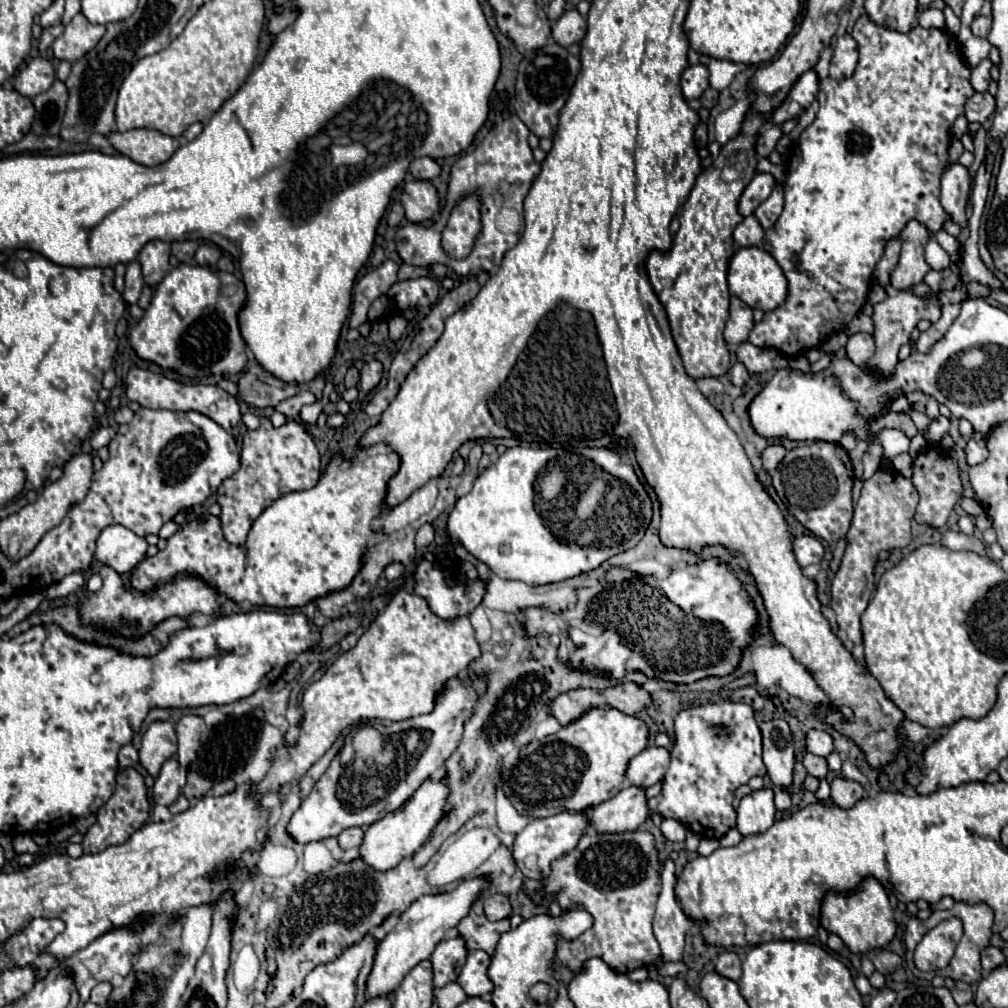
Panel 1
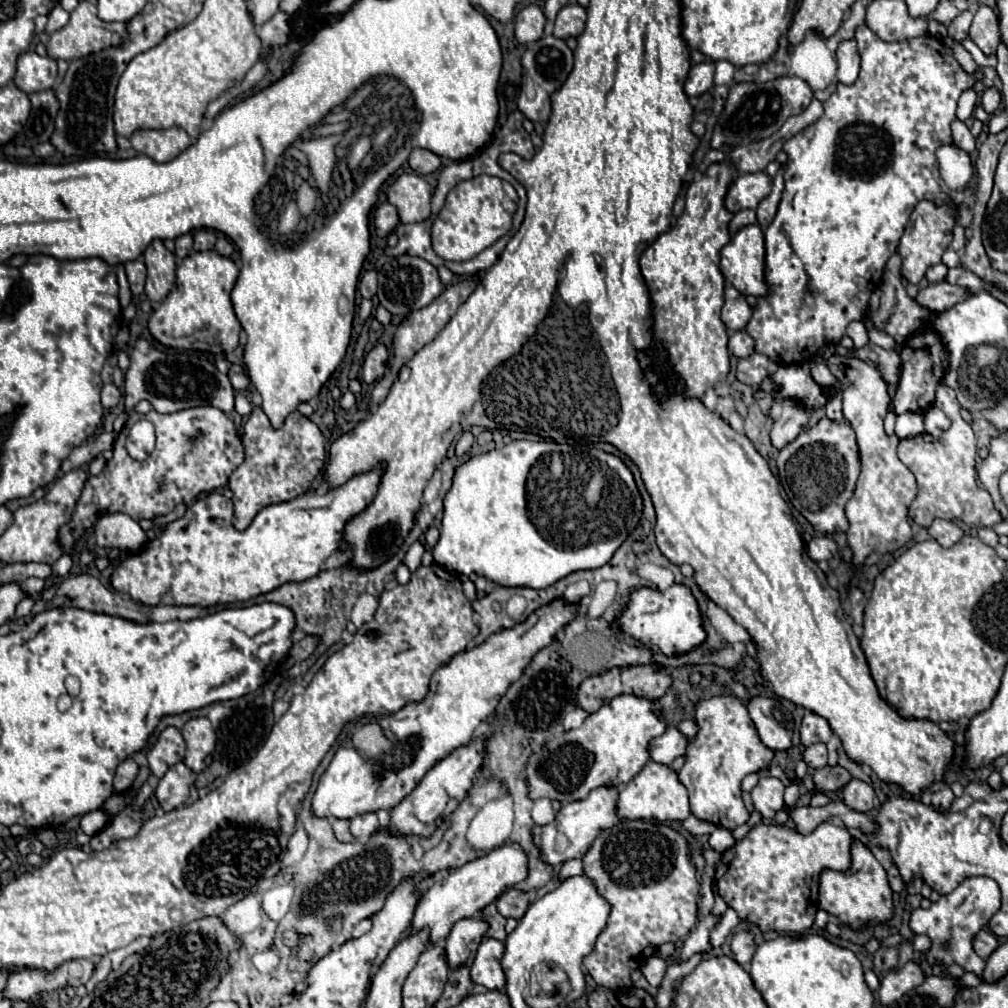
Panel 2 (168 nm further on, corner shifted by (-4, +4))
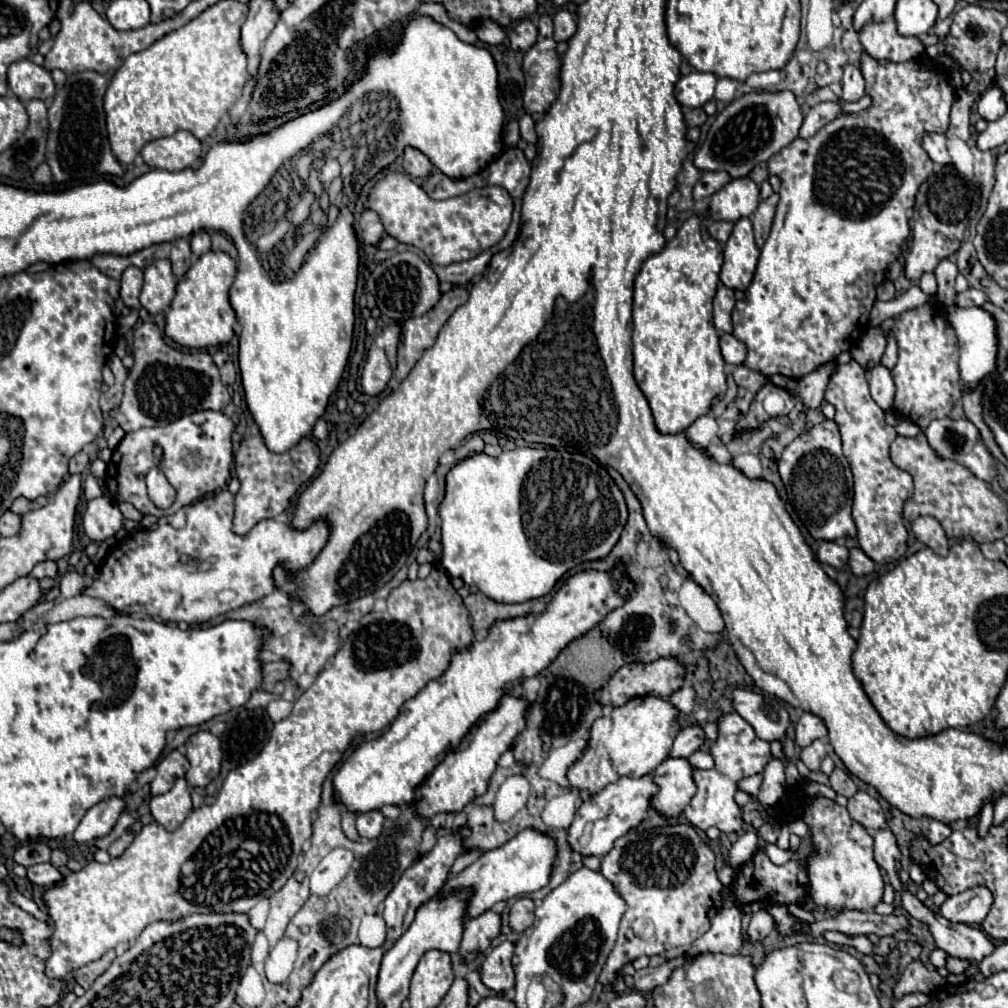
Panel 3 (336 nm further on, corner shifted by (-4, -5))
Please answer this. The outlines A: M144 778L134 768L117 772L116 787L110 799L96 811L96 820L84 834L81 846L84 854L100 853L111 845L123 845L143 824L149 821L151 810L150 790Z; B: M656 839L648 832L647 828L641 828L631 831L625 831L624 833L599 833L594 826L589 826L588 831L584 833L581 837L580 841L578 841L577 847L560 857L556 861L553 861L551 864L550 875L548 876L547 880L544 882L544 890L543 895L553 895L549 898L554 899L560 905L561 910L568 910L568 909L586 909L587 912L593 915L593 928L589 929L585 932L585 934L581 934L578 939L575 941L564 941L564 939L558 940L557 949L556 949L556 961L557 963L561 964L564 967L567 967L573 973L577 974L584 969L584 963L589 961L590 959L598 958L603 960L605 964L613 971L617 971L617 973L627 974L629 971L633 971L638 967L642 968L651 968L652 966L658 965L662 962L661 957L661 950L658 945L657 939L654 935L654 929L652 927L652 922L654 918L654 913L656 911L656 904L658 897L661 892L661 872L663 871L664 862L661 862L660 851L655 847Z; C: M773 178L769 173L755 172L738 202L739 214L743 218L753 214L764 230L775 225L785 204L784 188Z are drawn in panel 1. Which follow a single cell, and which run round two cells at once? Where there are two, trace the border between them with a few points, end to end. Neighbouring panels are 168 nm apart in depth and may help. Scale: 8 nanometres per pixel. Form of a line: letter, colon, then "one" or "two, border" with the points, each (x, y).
A: one
B: one
C: two, border (776, 183), (768, 196), (753, 213)

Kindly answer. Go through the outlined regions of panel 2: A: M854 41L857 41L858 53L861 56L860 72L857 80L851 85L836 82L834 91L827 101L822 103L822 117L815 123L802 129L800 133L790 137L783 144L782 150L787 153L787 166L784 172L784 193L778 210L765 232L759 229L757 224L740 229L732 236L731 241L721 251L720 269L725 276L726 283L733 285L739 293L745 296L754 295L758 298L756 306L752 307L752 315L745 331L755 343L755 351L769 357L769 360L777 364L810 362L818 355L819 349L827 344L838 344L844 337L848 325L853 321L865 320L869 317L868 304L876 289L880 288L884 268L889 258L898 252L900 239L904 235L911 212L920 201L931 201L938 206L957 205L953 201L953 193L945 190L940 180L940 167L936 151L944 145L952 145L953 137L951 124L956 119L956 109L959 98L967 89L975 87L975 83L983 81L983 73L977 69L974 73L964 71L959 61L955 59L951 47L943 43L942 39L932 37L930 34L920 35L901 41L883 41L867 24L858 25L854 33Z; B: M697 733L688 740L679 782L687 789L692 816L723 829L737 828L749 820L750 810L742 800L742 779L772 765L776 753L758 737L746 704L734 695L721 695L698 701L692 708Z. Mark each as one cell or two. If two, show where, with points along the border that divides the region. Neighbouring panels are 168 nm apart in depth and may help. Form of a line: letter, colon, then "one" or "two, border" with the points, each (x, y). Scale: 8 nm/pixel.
A: two, border (764, 232), (764, 281), (766, 293), (764, 296), (757, 297)
B: one

